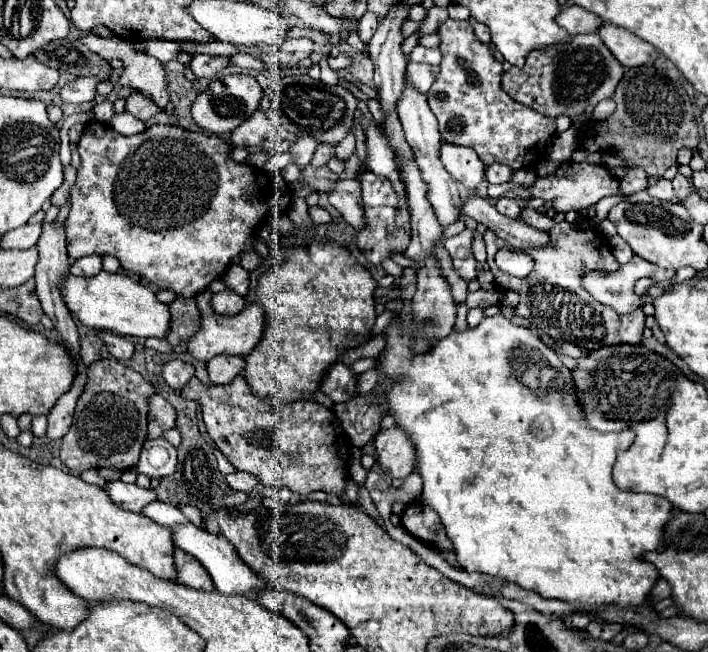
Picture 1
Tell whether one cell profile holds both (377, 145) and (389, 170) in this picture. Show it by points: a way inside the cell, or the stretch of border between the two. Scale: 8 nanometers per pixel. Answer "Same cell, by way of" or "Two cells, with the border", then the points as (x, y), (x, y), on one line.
Same cell, by way of (379, 158)

